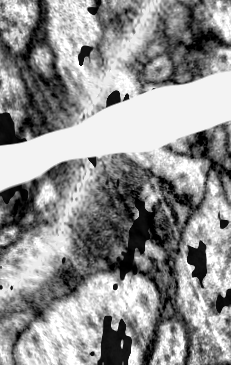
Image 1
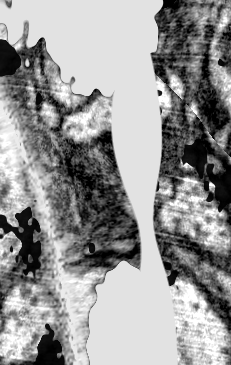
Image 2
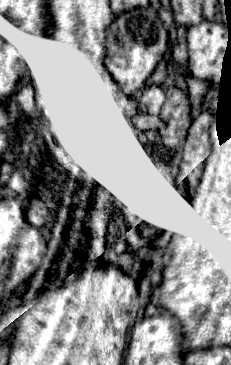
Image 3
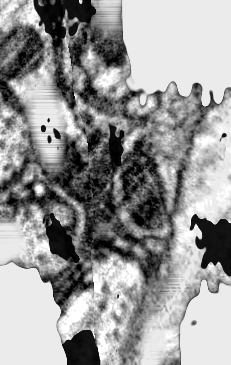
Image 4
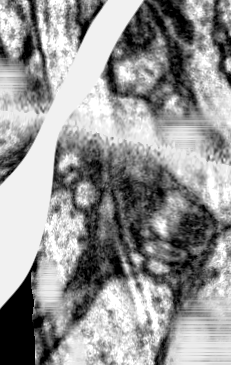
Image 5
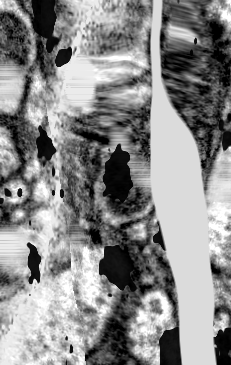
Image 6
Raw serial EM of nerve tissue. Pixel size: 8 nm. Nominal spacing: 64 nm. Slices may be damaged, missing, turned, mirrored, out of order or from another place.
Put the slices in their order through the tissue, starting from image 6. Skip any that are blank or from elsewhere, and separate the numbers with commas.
6, 2, 4, 3, 1, 5

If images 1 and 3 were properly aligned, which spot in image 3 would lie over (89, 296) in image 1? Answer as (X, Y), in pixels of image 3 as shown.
(85, 294)

